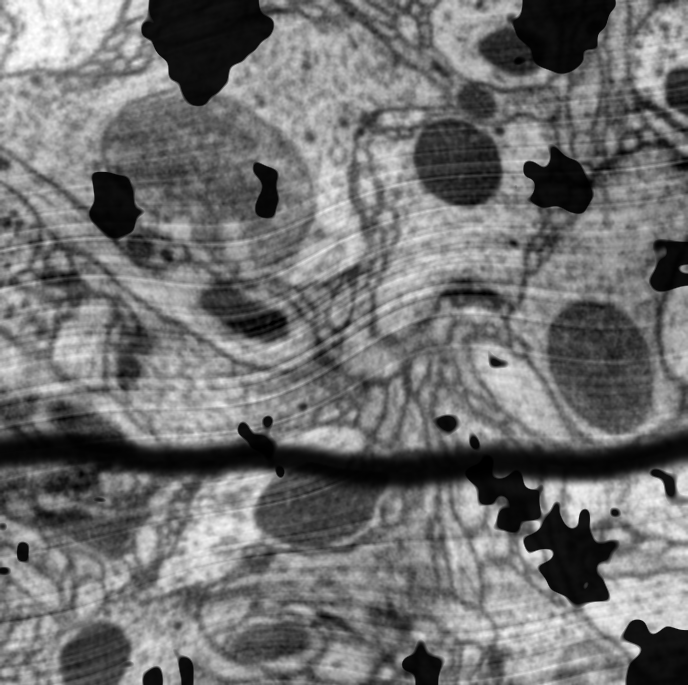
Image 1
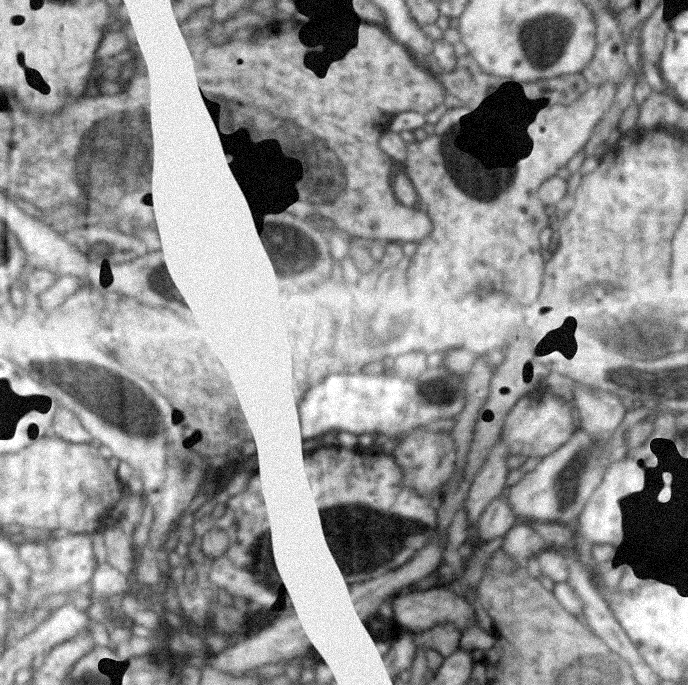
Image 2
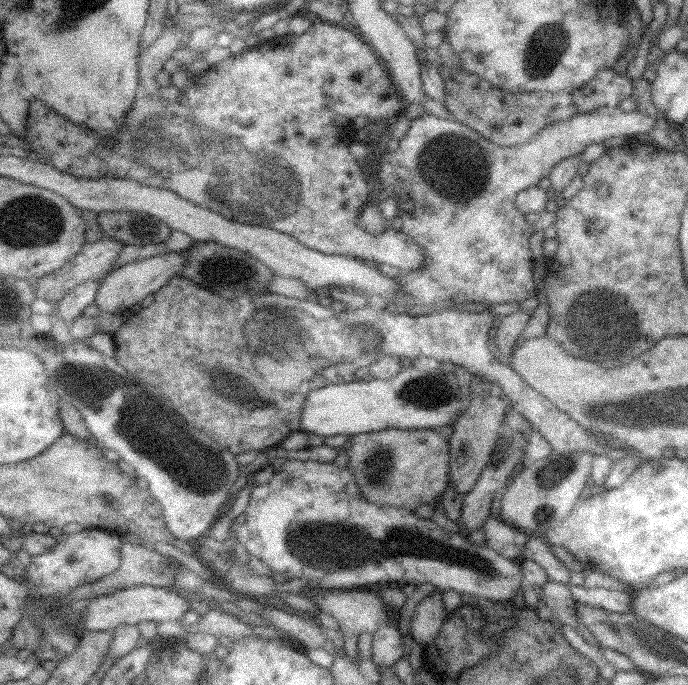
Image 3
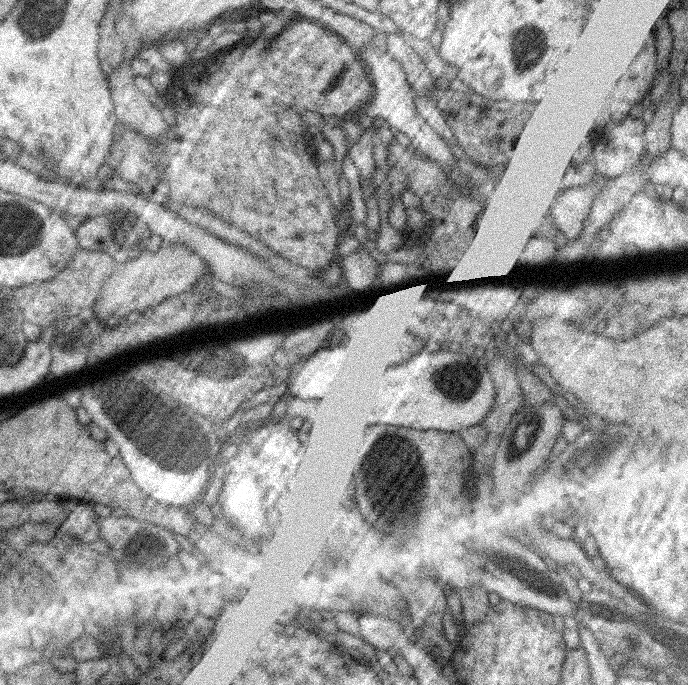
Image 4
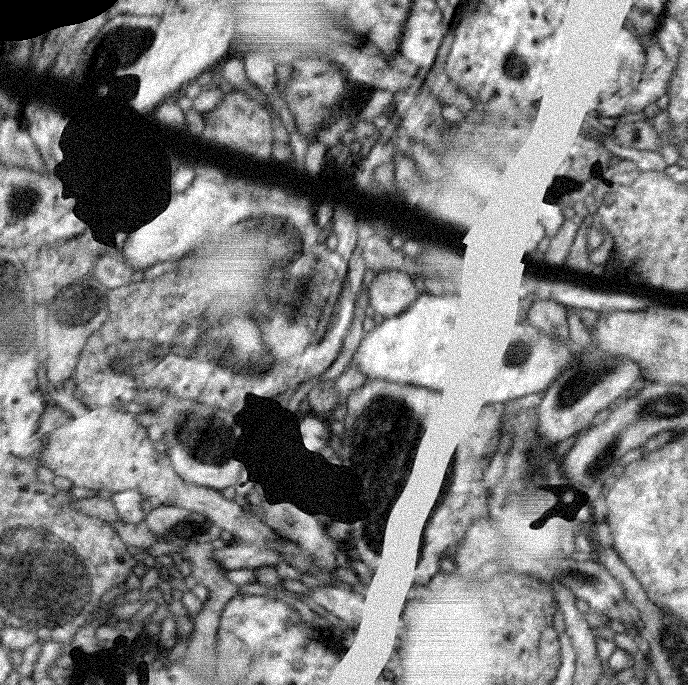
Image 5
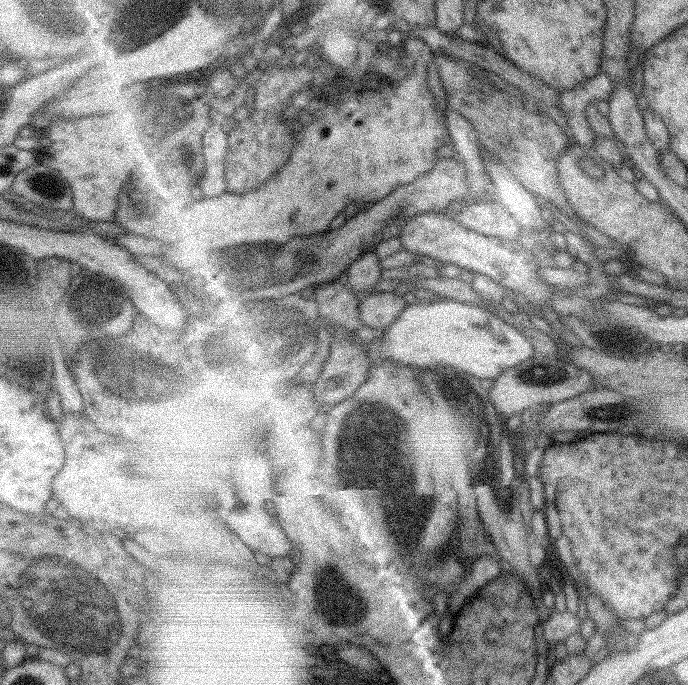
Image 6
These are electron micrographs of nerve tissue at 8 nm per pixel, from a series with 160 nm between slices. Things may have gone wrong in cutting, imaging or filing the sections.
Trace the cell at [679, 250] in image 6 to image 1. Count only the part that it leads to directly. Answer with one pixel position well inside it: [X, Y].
[591, 331]

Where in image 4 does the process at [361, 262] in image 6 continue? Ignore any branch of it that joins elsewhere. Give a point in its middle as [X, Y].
[358, 268]

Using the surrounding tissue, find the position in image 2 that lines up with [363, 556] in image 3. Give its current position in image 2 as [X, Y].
[389, 550]

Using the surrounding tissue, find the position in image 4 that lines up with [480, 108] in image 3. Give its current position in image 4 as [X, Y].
[461, 121]

